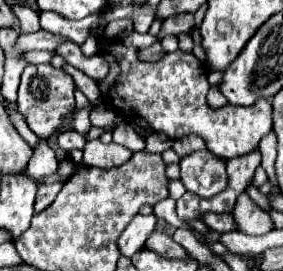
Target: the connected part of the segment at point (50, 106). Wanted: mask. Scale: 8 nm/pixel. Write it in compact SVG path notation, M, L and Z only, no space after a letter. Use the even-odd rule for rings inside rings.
M27 64L25 72L21 74L17 108L37 136L49 138L63 126L65 116L71 114L75 108L75 82L69 74L65 74L61 68L55 68L51 64L39 64L39 66Z

